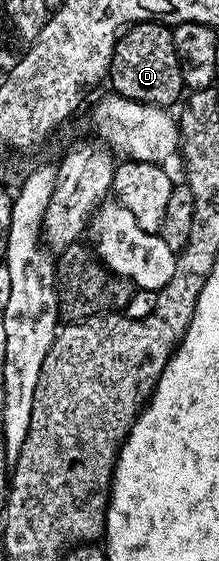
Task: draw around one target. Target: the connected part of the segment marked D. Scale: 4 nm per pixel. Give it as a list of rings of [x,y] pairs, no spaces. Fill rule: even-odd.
[[[142,21],[125,29],[116,42],[107,80],[112,81],[111,92],[119,97],[134,99],[147,105],[175,106],[186,88],[178,55],[175,54],[172,29],[158,21]]]

